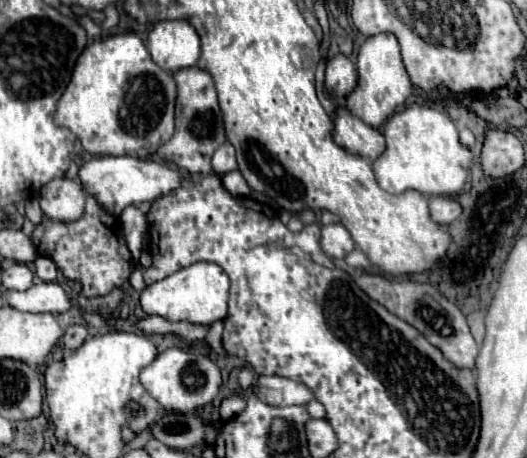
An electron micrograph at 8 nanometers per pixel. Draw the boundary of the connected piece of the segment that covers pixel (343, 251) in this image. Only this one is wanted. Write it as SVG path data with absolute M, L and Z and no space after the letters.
M341 223L323 225L321 227L321 249L331 259L345 259L355 249L355 241Z

